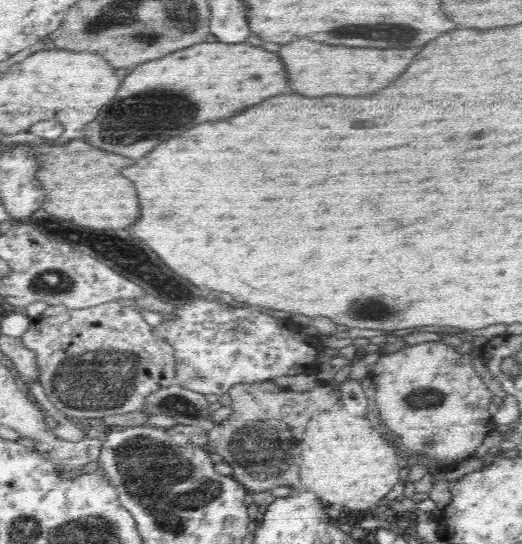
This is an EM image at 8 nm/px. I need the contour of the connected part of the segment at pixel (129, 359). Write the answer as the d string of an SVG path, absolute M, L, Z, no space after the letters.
M118 301L102 303L85 309L71 309L66 305L48 305L42 315L31 320L30 328L21 338L35 353L38 380L46 397L60 413L75 419L102 418L140 411L149 395L176 384L176 352L154 335L153 327L145 322L136 306L122 306Z

